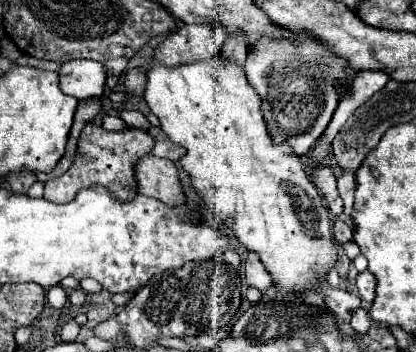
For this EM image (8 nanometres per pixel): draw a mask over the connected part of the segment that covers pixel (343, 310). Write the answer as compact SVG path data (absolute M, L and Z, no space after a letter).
M327 281L323 283L323 295L325 295L325 303L329 305L329 309L345 323L349 323L353 313L361 307L361 299L357 295L343 291L343 289L331 289Z

